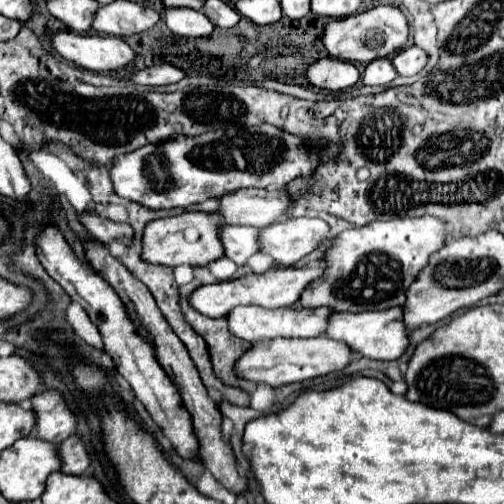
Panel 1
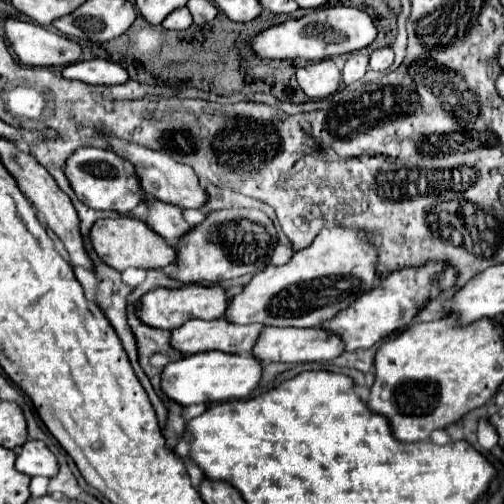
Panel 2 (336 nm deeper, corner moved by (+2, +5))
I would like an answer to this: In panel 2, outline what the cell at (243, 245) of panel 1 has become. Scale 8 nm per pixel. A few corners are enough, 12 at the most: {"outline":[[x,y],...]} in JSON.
{"outline":[[149,199],[145,223],[171,245],[193,227],[175,205]]}

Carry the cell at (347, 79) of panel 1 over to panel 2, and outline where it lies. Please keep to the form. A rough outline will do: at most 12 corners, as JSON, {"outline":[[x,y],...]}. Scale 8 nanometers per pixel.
{"outline":[[333,59],[297,71],[297,83],[311,99],[333,95],[341,69]]}

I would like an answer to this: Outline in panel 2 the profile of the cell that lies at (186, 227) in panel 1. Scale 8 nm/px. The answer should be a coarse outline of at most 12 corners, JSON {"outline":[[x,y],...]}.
{"outline":[[131,215],[99,219],[97,255],[117,271],[163,269],[177,261],[167,245]]}

